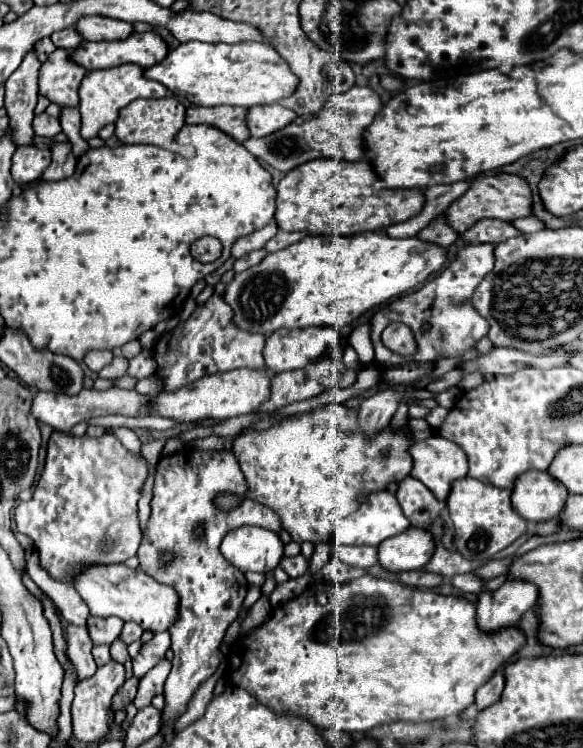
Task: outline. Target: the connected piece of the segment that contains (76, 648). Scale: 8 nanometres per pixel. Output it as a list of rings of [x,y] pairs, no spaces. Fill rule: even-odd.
[[[67,623],[67,655],[77,667],[79,681],[85,677],[91,677],[97,671],[97,665],[91,655],[91,637],[87,633],[85,625],[73,625]]]

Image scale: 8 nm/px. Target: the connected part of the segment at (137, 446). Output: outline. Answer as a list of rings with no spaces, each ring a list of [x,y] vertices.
[[[113,429],[113,435],[125,445],[125,449],[129,449],[131,453],[135,453],[135,455],[141,455],[141,441],[139,441],[139,437],[135,435],[135,431],[131,431],[131,429]]]

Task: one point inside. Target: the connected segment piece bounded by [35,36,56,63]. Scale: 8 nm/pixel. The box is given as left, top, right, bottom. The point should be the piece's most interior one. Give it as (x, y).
(44, 46)

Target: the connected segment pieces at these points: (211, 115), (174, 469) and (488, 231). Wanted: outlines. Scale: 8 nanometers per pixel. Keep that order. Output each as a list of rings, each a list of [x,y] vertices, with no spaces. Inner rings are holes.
[[[189,107],[185,115],[187,125],[211,125],[227,133],[235,141],[243,143],[249,139],[249,129],[245,123],[247,109],[243,107]]]
[[[189,449],[185,455],[183,455],[183,451],[177,451],[173,455],[165,455],[165,457],[159,459],[157,475],[155,475],[155,487],[153,487],[153,499],[151,499],[151,517],[149,517],[149,523],[147,523],[147,531],[143,533],[143,541],[141,541],[141,547],[137,551],[137,557],[141,561],[139,567],[149,577],[153,577],[155,581],[159,581],[163,585],[173,587],[179,595],[179,617],[175,619],[175,625],[171,625],[171,629],[169,629],[171,649],[173,649],[175,655],[173,655],[173,669],[171,669],[171,673],[165,681],[165,689],[163,689],[163,697],[165,697],[163,723],[181,717],[181,713],[187,711],[187,705],[189,705],[191,697],[195,695],[195,691],[199,689],[199,685],[215,673],[217,665],[223,659],[223,655],[219,653],[221,639],[223,639],[227,627],[239,615],[241,603],[243,603],[247,587],[249,587],[247,581],[245,581],[245,575],[221,557],[221,553],[219,553],[221,539],[229,531],[243,527],[243,525],[255,525],[255,527],[263,527],[263,529],[267,527],[271,531],[281,529],[279,517],[271,509],[263,509],[263,505],[249,501],[245,497],[245,493],[247,493],[247,483],[245,483],[241,469],[239,469],[237,459],[233,457],[233,451],[195,451],[195,449]],[[217,493],[237,493],[237,495],[243,497],[243,501],[235,509],[221,511],[213,503]],[[197,525],[203,527],[203,539],[201,541],[197,541],[195,535],[193,535],[193,529]],[[163,549],[175,553],[175,561],[167,567],[163,567],[161,561],[159,561],[159,553]]]
[[[483,219],[483,221],[477,221],[473,227],[469,227],[461,235],[461,239],[465,243],[493,243],[495,245],[515,235],[521,235],[521,231],[517,231],[511,223],[499,221],[499,219]]]

